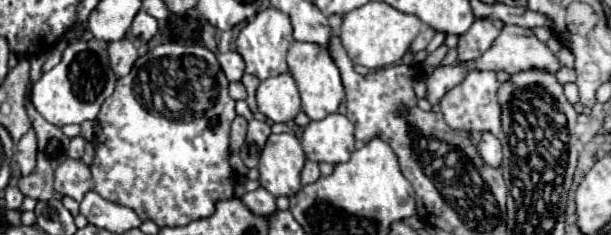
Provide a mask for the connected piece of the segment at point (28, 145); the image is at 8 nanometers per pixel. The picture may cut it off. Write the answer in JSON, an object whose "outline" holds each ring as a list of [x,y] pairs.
{"outline":[[[30,129],[18,143],[16,147],[16,161],[20,165],[20,171],[22,175],[30,175],[34,169],[36,169],[36,151],[38,151],[38,145],[36,145],[36,133]]]}

